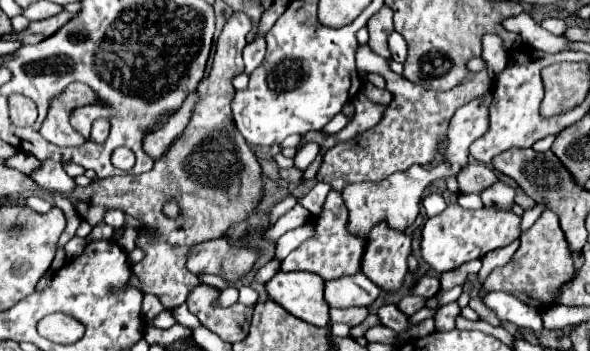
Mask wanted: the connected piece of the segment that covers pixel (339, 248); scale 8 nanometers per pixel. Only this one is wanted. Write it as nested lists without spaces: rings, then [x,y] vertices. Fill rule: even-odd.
[[[334,190],[328,194],[328,200],[324,202],[324,210],[320,216],[314,216],[312,222],[316,224],[316,236],[300,244],[296,250],[292,250],[286,260],[282,260],[282,270],[306,270],[322,276],[324,280],[336,280],[340,276],[358,274],[362,270],[362,254],[366,240],[348,232],[348,218],[346,218],[346,206],[342,202],[342,196]],[[318,246],[318,250],[316,250]]]

